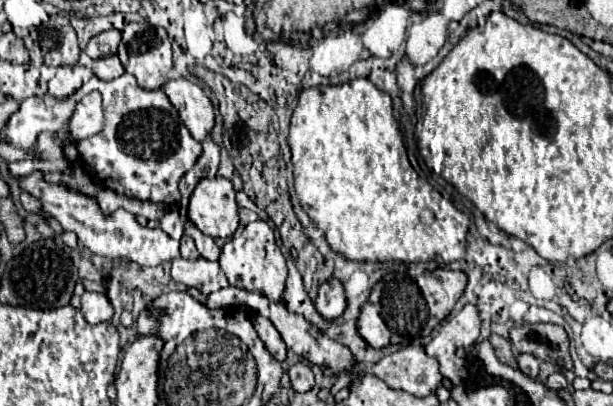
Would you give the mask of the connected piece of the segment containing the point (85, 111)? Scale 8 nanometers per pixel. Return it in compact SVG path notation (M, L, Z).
M90 92L84 96L70 120L70 134L74 140L88 138L98 134L104 128L104 114L102 114L102 98L98 92Z

